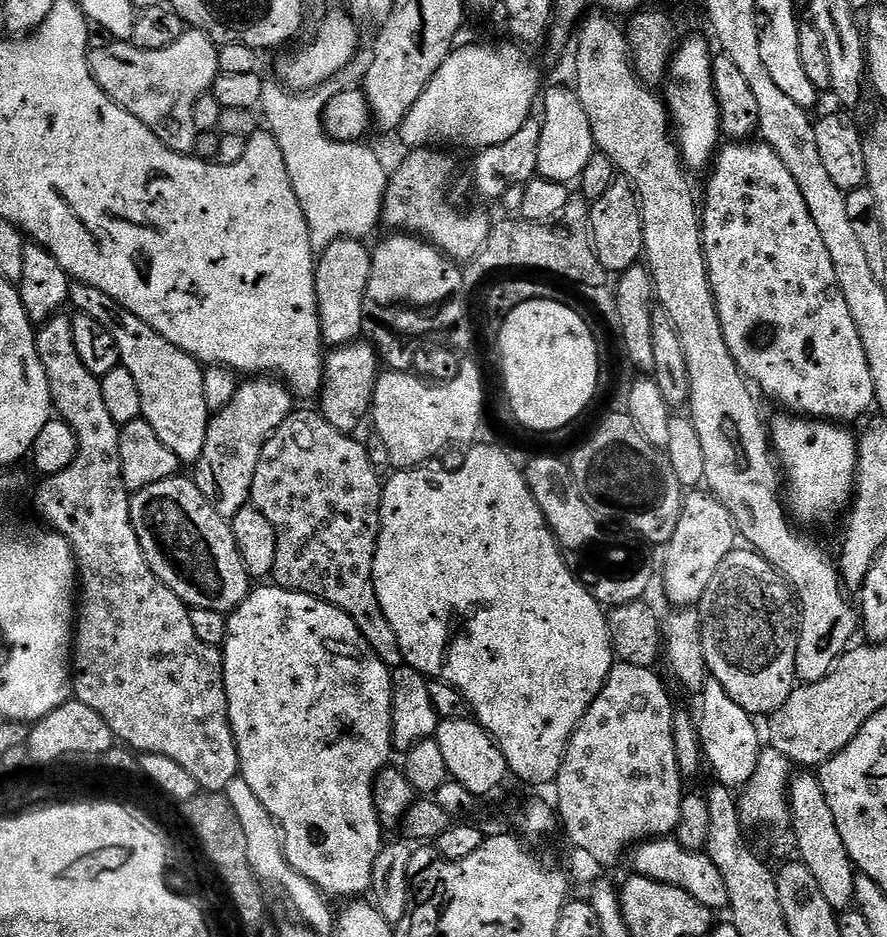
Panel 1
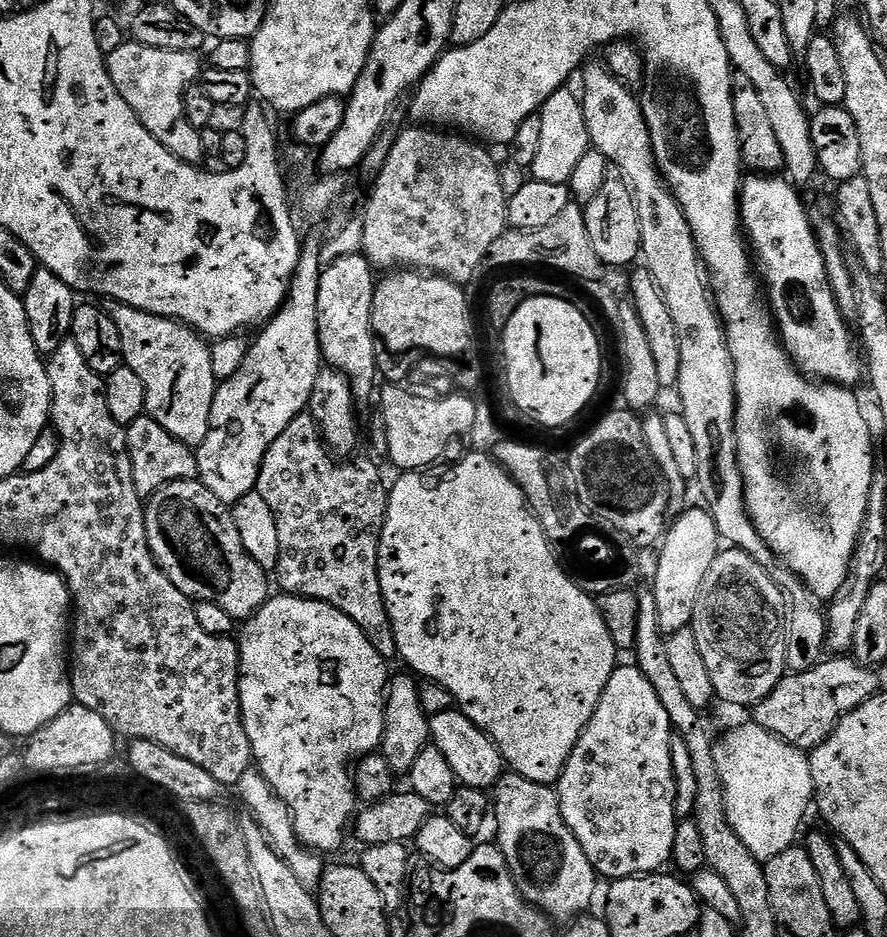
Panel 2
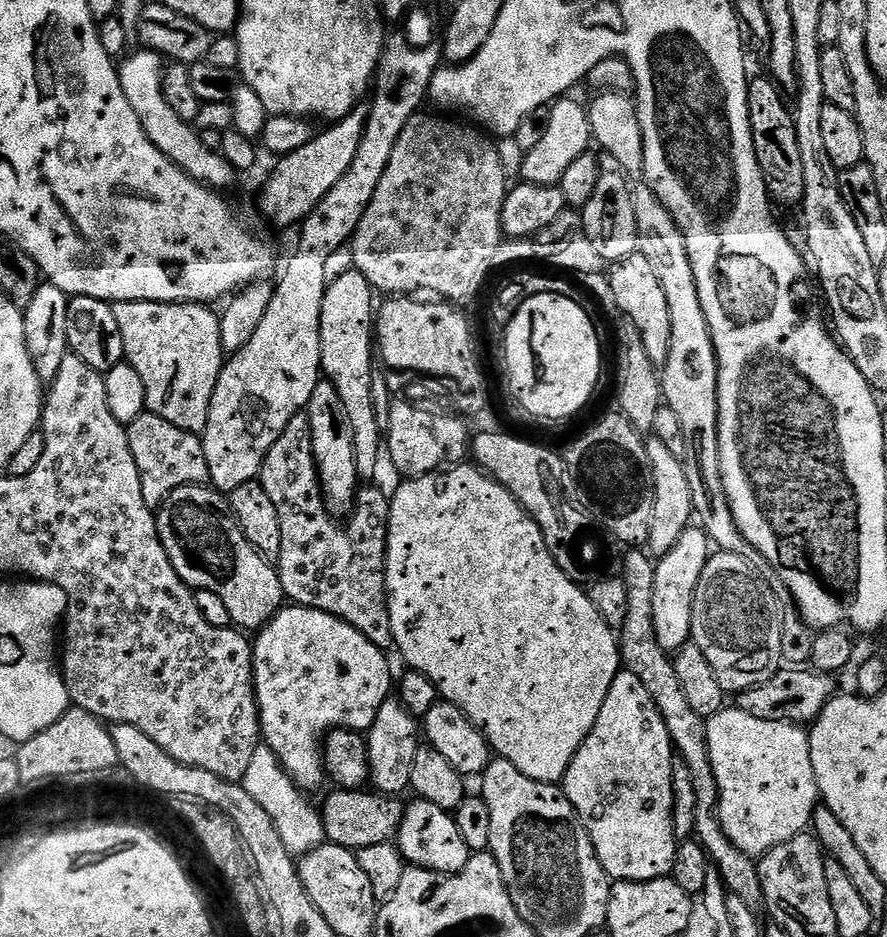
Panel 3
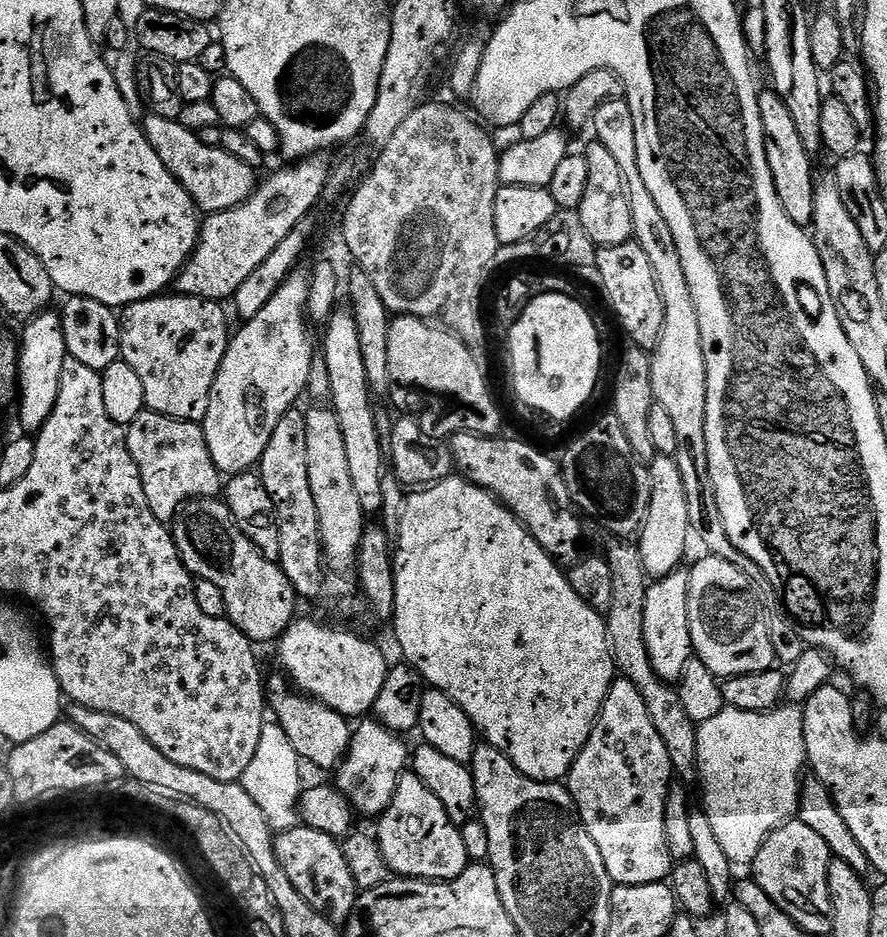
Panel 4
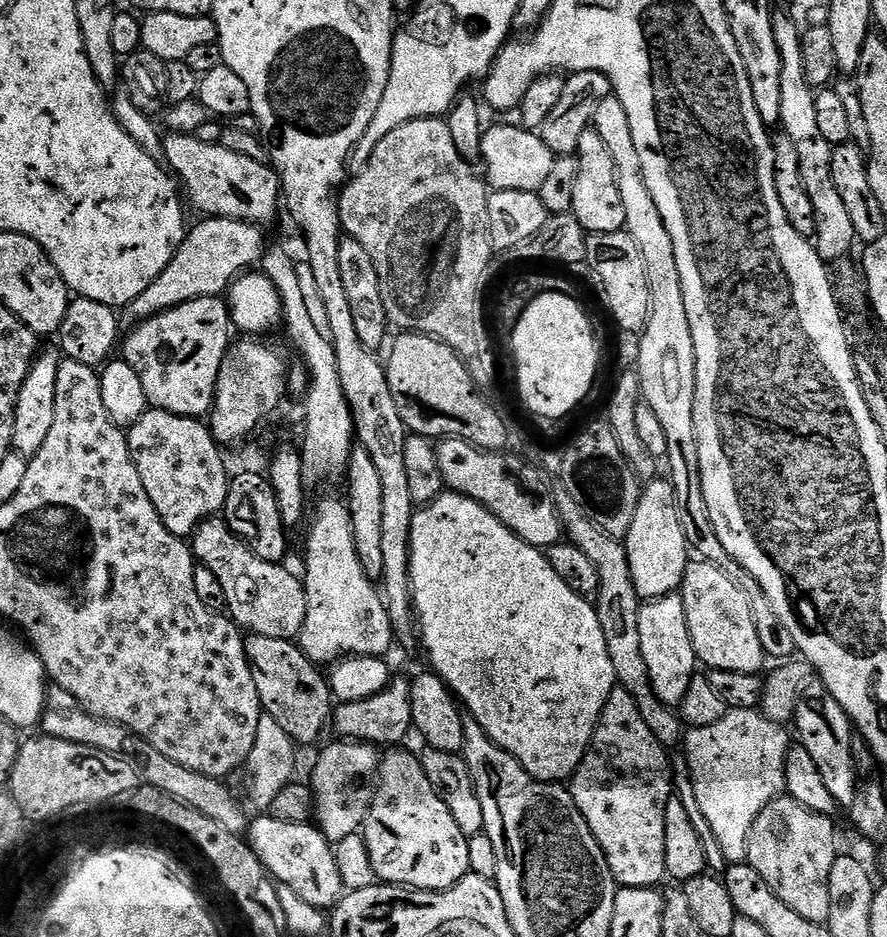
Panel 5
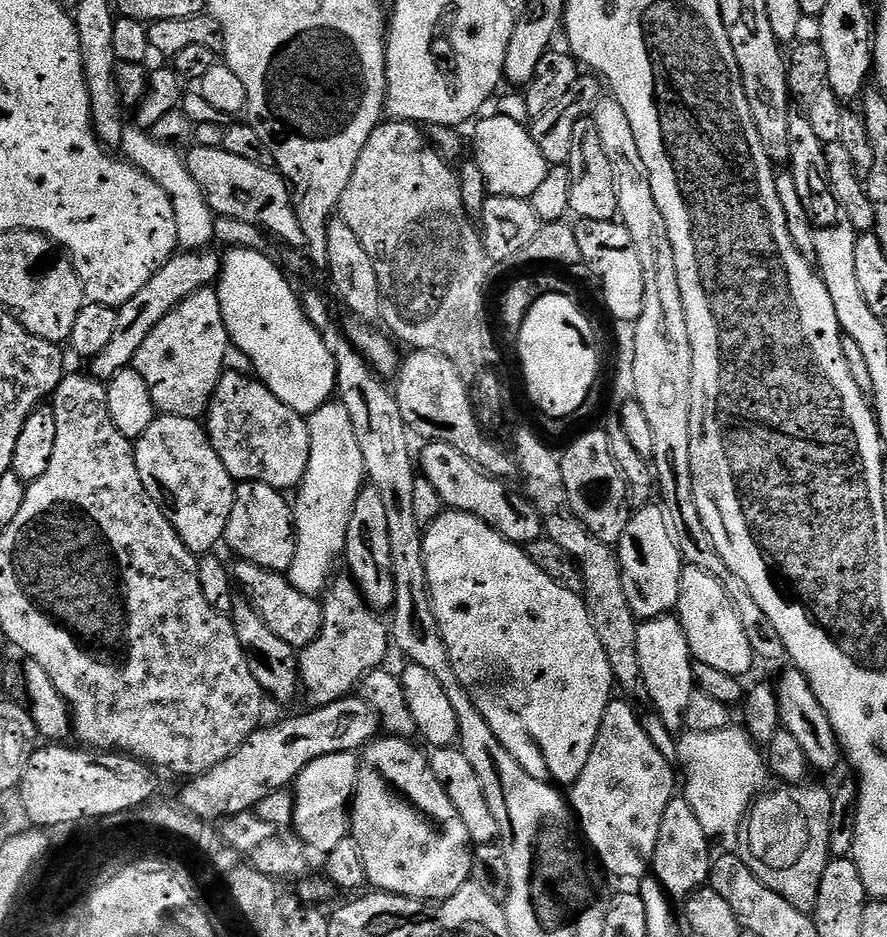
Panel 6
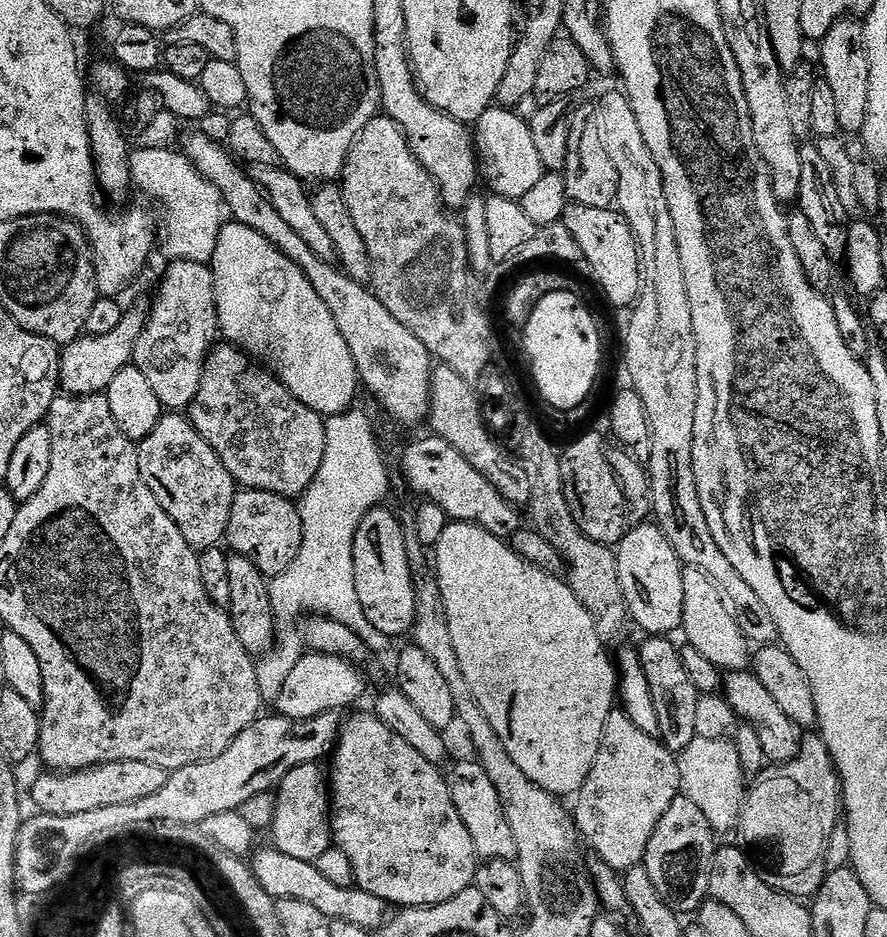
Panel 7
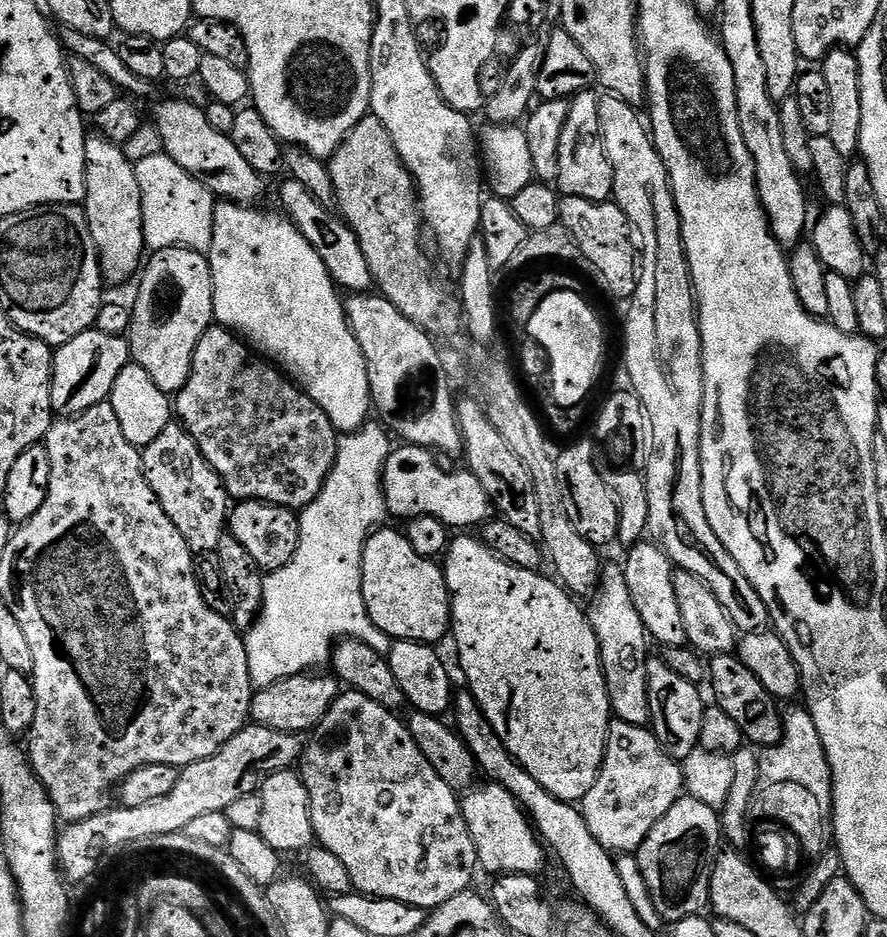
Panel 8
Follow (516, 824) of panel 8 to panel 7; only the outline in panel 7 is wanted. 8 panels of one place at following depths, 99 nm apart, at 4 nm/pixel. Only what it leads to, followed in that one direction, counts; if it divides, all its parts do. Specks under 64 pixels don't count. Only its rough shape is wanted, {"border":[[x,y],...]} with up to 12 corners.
{"border":[[475,759],[447,769],[481,861],[515,861],[502,798]]}

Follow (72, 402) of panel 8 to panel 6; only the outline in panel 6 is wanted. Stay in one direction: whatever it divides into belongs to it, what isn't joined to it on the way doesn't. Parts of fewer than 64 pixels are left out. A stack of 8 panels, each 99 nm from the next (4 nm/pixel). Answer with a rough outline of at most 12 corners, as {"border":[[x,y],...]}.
{"border":[[180,250],[116,313],[91,357],[101,382],[135,361],[180,301],[220,278],[221,253]]}

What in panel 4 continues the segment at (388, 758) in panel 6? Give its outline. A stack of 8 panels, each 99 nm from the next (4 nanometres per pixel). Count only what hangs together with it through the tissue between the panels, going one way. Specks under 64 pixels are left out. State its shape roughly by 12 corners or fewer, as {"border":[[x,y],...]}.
{"border":[[405,771],[379,817],[389,873],[453,880],[466,842],[422,778]]}

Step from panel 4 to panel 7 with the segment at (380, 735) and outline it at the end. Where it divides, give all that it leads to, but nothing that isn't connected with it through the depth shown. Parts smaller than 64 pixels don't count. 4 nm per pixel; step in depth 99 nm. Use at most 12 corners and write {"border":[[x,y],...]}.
{"border":[[319,763],[275,789],[271,843],[315,864],[334,844]]}

